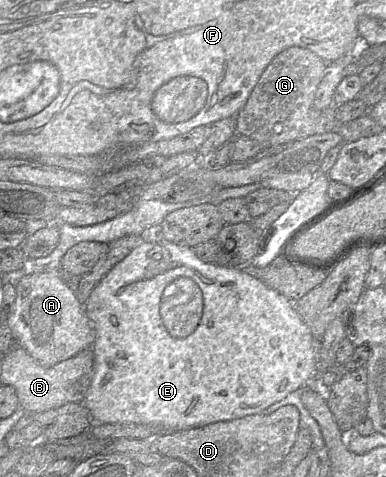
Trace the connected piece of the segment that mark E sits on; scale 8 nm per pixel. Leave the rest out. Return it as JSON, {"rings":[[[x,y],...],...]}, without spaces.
{"rings":[[[164,239],[159,242],[142,242],[108,271],[91,291],[84,308],[95,330],[95,341],[92,345],[94,375],[82,403],[89,411],[93,423],[147,424],[163,432],[197,428],[215,422],[260,414],[270,405],[317,377],[316,340],[297,313],[294,303],[242,269],[220,267],[201,261],[192,249]]]}

